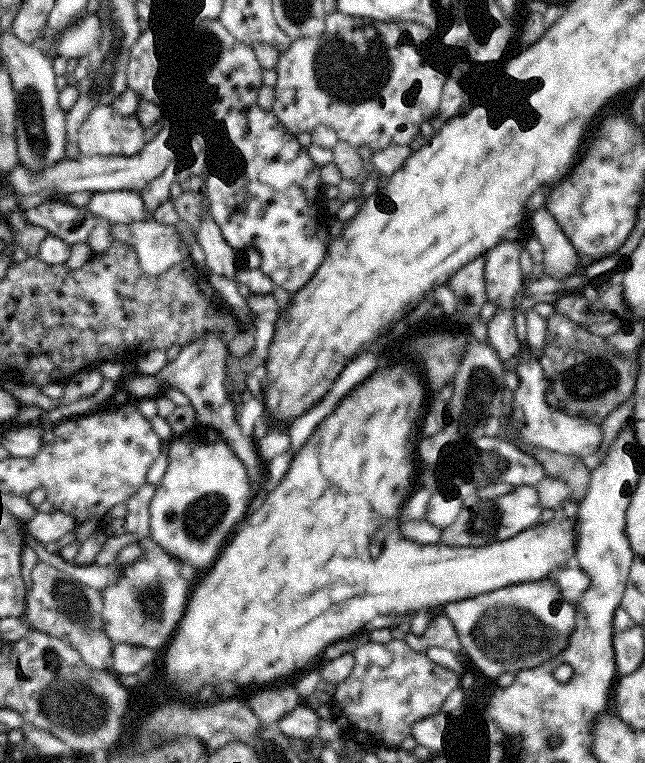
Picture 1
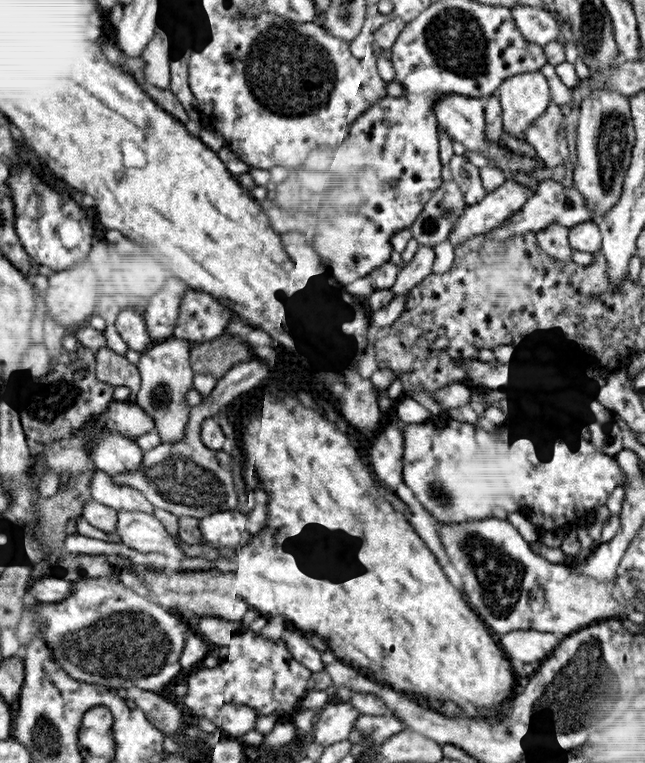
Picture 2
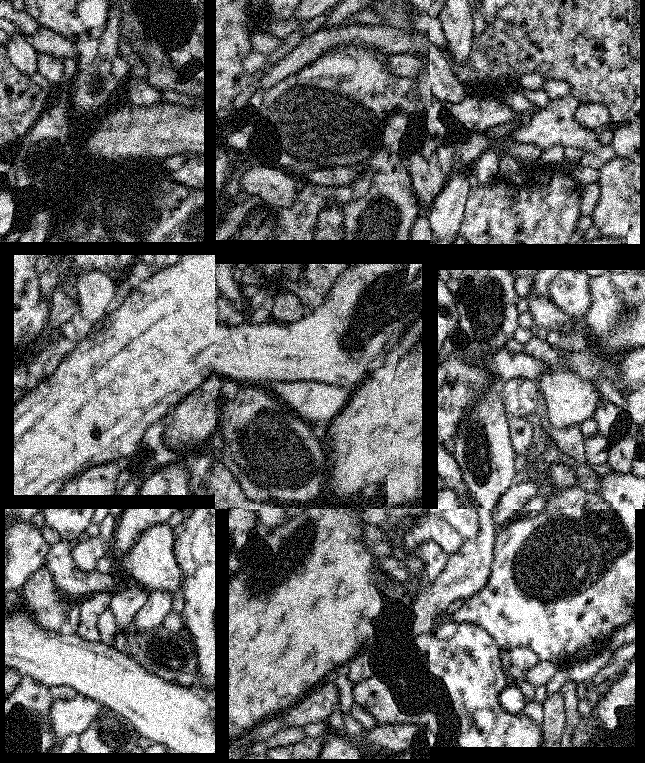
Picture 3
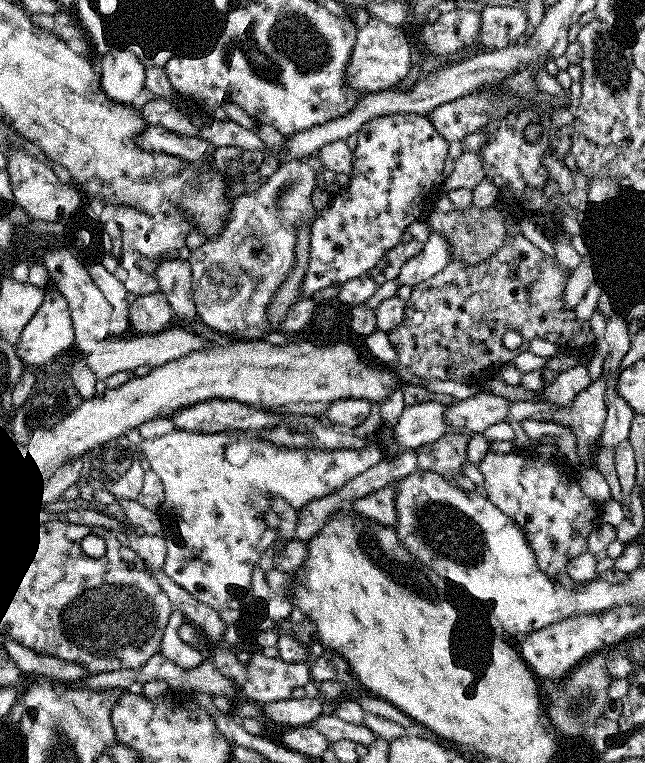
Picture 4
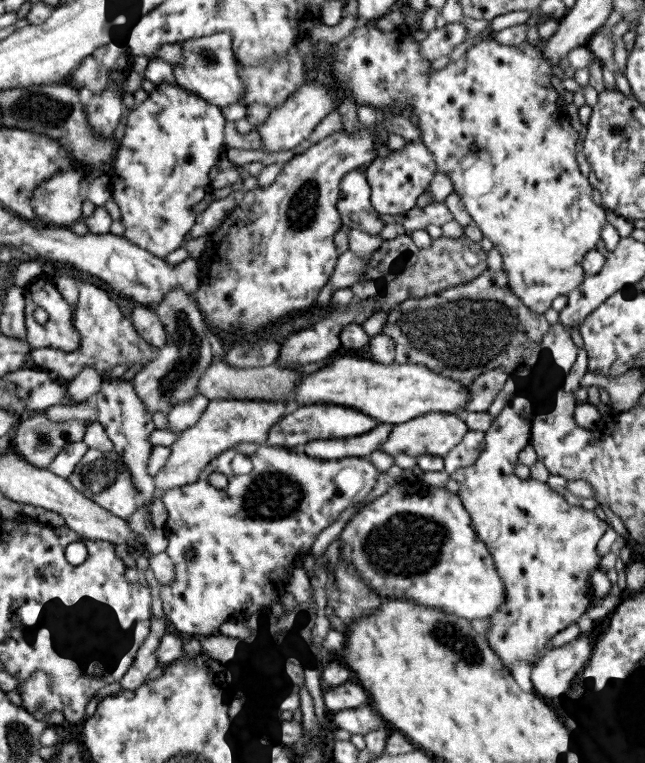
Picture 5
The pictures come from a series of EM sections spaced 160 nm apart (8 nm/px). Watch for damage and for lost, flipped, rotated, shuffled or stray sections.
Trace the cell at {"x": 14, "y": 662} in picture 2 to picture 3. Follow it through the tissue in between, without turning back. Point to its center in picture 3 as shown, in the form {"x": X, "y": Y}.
{"x": 427, "y": 183}

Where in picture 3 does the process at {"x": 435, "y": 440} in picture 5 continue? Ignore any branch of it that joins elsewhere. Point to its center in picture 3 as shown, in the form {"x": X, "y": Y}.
{"x": 554, "y": 126}

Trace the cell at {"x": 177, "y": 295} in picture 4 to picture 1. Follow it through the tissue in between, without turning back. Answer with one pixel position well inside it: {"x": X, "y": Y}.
{"x": 479, "y": 384}

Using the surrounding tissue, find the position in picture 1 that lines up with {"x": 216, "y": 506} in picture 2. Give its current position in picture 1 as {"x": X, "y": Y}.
{"x": 425, "y": 493}

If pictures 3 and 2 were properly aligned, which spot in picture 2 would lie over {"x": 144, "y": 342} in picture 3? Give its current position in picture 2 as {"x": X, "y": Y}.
{"x": 79, "y": 101}

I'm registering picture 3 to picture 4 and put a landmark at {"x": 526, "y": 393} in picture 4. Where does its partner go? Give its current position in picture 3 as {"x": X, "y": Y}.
{"x": 549, "y": 124}

